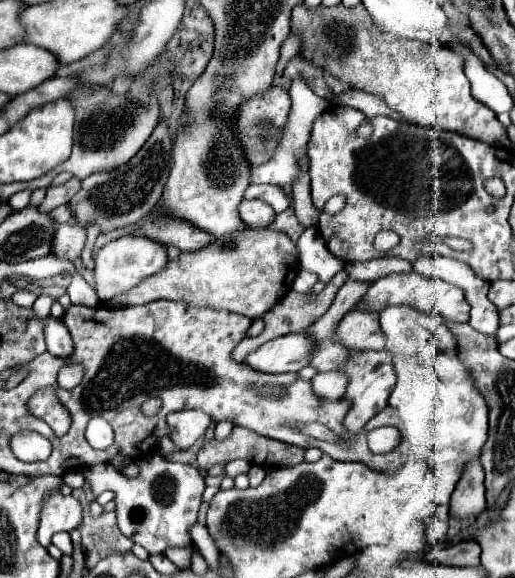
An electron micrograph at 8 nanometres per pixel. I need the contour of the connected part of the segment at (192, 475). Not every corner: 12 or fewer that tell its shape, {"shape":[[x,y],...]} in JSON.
{"shape":[[159,453],[125,477],[83,471],[111,489],[119,529],[151,555],[191,545],[205,479]]}

